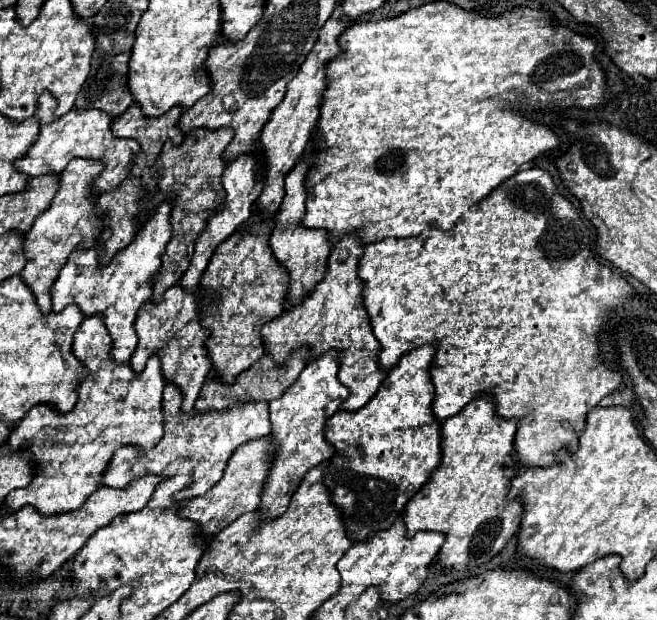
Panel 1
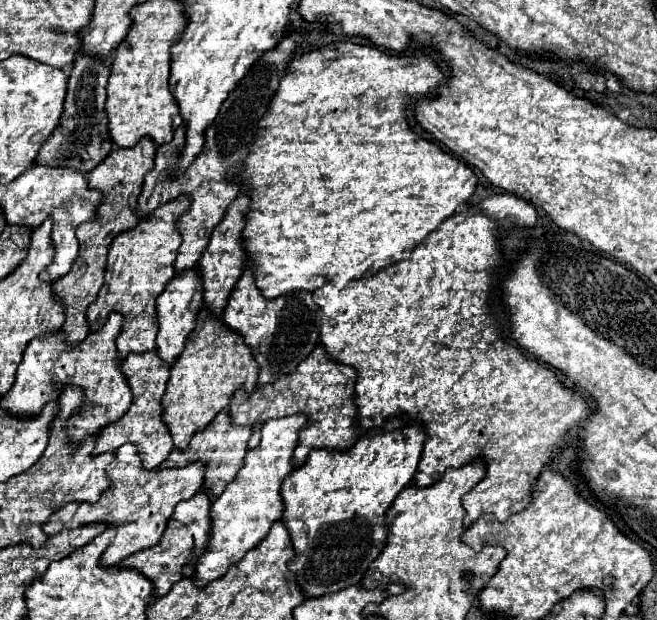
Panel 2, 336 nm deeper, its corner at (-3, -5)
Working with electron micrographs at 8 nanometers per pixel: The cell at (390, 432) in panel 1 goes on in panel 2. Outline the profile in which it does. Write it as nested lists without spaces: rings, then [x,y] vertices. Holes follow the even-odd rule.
[[[408,423],[396,431],[370,429],[358,437],[356,443],[344,451],[314,449],[308,459],[294,469],[282,483],[282,499],[286,503],[282,521],[292,537],[296,557],[290,563],[290,571],[298,575],[298,583],[306,597],[320,597],[326,593],[340,591],[348,585],[356,585],[366,575],[370,563],[386,547],[388,525],[386,511],[392,507],[398,493],[410,485],[420,463],[420,453],[426,441],[422,423]]]

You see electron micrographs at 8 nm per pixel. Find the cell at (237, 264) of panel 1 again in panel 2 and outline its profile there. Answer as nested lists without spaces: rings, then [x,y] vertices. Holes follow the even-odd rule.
[[[208,307],[200,309],[196,327],[188,335],[184,351],[172,365],[166,395],[162,399],[162,419],[168,425],[176,447],[186,447],[196,431],[206,427],[220,411],[224,411],[238,387],[244,385],[246,391],[256,389],[258,363],[252,355],[252,347],[244,343],[240,333],[224,327],[224,321],[216,319]]]

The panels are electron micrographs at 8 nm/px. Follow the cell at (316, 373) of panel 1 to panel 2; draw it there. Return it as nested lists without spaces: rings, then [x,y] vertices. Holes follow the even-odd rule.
[[[288,415],[280,419],[270,419],[262,425],[262,441],[256,449],[246,453],[244,465],[234,477],[234,481],[214,499],[212,503],[212,533],[210,547],[206,555],[198,559],[196,583],[204,585],[222,577],[230,565],[238,563],[250,549],[254,549],[270,531],[270,525],[278,521],[284,513],[284,501],[280,495],[282,481],[294,469],[294,449],[298,445],[300,429],[306,427],[308,419],[304,415]]]

